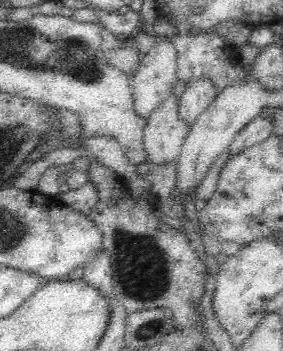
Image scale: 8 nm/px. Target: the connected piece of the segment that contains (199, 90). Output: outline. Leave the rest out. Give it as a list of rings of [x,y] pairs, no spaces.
[[[208,78],[190,82],[178,101],[178,117],[191,127],[215,96],[216,90]]]

